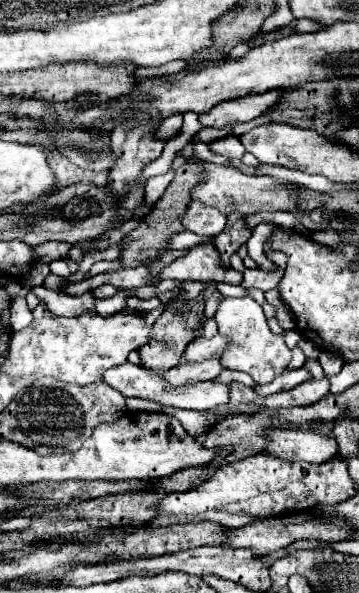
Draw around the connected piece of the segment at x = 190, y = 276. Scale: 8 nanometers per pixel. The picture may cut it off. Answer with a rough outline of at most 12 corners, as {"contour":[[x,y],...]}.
{"contour":[[211,242],[163,266],[159,280],[219,280],[239,284],[241,272],[223,270]]}

